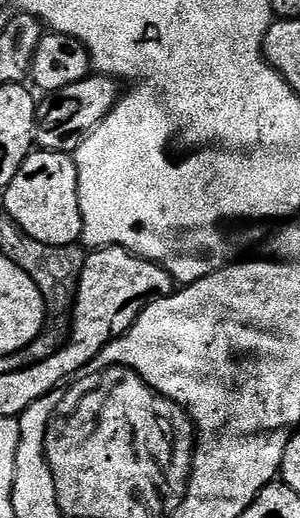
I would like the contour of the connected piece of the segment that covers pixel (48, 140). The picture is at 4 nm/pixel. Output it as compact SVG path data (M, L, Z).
M91 74L64 90L56 90L41 97L36 108L36 144L47 152L73 154L92 134L96 126L114 109L120 95L120 84L113 76Z

